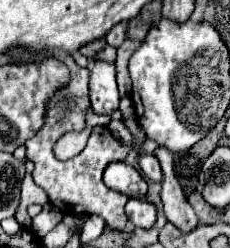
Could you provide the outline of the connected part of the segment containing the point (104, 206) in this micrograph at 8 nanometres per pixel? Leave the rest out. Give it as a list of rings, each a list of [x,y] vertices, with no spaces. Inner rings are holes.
[[[55,51],[55,57],[65,63],[71,71],[71,85],[65,89],[55,91],[55,95],[49,99],[47,105],[47,113],[45,113],[45,123],[43,127],[35,133],[35,137],[31,137],[25,147],[27,147],[27,161],[31,161],[35,165],[33,171],[33,181],[45,189],[45,193],[49,195],[49,201],[61,209],[61,213],[65,215],[101,215],[105,219],[105,223],[115,229],[115,231],[123,231],[127,217],[125,217],[125,203],[127,203],[127,195],[119,193],[119,191],[111,191],[105,183],[103,183],[103,171],[109,163],[113,161],[123,161],[129,147],[121,145],[107,127],[93,127],[87,147],[77,155],[77,159],[67,159],[67,161],[59,161],[53,153],[55,143],[69,131],[83,131],[87,127],[87,111],[91,109],[89,103],[89,71],[79,67],[71,55],[67,55],[65,51]]]

